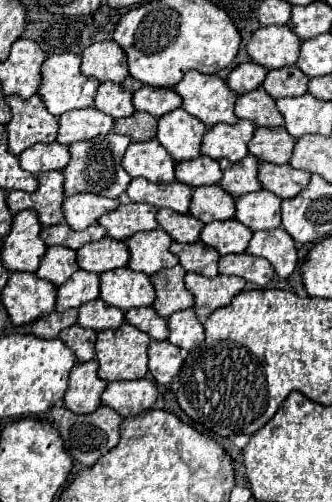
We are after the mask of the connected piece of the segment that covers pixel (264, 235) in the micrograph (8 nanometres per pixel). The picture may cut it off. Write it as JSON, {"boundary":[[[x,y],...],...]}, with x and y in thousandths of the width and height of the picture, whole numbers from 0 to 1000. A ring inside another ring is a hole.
{"boundary":[[[852,452],[816,460],[768,460],[744,504],[804,516],[846,552],[870,552],[895,532],[889,480],[870,476]]]}

